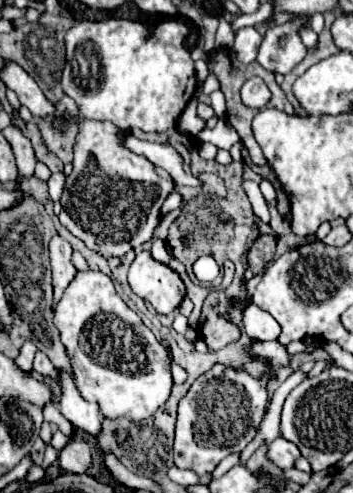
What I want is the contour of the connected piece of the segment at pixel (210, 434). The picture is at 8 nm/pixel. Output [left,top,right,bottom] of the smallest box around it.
[173,341,291,477]

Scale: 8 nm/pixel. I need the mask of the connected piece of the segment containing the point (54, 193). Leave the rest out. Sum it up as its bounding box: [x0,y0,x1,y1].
[47,173,65,201]

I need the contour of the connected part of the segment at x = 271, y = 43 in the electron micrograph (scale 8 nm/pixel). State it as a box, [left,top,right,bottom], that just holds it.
[257,17,307,75]

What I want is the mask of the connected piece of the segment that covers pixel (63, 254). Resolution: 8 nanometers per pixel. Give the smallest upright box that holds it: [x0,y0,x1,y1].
[49,235,77,301]

